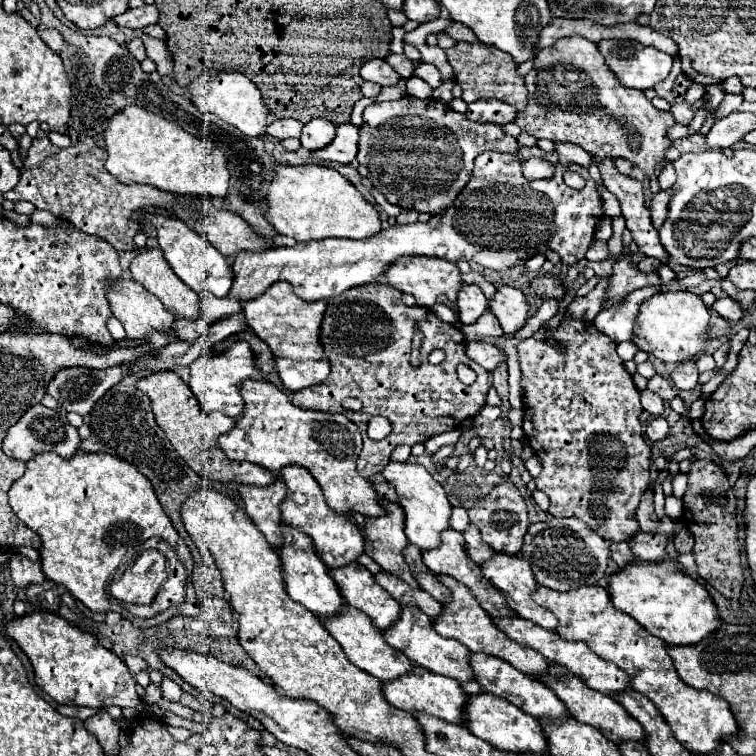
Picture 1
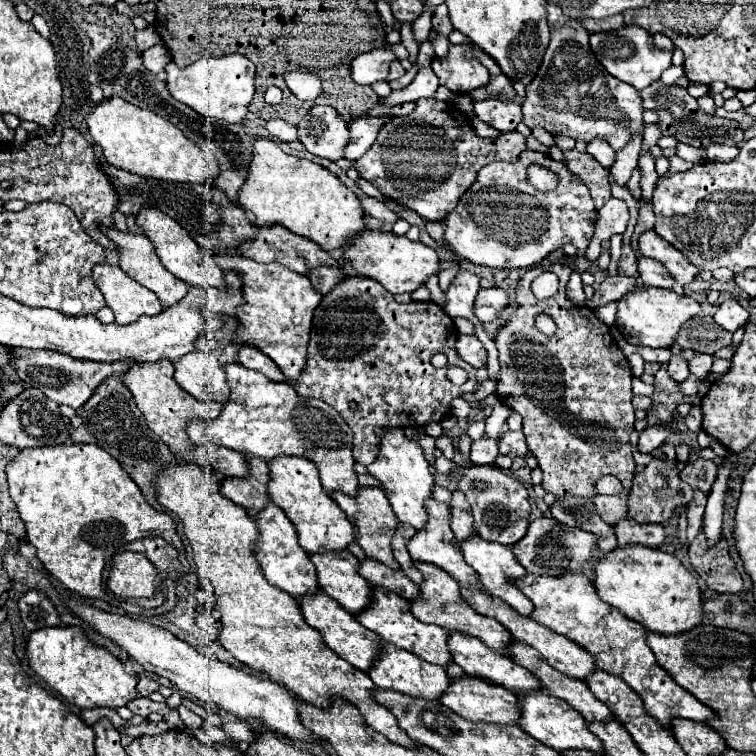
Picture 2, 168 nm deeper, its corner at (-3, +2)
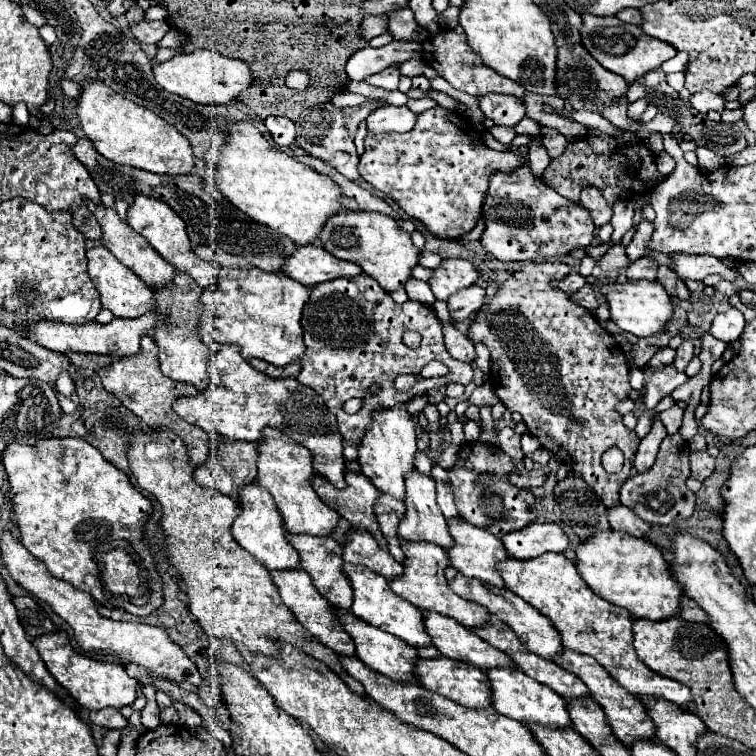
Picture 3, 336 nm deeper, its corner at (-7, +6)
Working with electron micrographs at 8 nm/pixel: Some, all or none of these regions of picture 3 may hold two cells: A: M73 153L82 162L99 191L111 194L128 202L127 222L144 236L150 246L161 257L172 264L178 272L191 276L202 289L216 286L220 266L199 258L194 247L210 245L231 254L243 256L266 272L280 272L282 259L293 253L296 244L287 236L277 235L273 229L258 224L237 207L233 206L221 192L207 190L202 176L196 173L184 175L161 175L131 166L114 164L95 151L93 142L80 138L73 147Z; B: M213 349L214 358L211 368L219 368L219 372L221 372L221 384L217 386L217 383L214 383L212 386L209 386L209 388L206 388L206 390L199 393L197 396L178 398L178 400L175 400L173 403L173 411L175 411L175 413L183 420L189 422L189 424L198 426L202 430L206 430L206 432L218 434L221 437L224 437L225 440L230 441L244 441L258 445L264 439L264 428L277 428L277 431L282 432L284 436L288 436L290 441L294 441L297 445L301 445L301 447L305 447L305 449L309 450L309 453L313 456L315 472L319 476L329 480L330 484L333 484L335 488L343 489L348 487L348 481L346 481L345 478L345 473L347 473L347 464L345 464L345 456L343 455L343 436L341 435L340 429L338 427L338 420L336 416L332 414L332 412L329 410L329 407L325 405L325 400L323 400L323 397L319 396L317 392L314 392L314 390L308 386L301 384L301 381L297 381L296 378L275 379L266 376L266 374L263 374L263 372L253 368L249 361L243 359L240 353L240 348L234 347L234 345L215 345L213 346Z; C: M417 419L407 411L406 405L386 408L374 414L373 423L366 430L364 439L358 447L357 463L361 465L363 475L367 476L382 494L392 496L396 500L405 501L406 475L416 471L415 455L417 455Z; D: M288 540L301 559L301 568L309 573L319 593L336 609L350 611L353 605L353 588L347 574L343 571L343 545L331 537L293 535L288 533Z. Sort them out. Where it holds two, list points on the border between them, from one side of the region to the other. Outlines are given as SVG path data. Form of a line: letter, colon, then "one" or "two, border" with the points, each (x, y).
A: two, border (130, 204), (139, 194), (155, 197), (163, 201), (185, 224), (186, 234), (193, 247)
B: one
C: one
D: one

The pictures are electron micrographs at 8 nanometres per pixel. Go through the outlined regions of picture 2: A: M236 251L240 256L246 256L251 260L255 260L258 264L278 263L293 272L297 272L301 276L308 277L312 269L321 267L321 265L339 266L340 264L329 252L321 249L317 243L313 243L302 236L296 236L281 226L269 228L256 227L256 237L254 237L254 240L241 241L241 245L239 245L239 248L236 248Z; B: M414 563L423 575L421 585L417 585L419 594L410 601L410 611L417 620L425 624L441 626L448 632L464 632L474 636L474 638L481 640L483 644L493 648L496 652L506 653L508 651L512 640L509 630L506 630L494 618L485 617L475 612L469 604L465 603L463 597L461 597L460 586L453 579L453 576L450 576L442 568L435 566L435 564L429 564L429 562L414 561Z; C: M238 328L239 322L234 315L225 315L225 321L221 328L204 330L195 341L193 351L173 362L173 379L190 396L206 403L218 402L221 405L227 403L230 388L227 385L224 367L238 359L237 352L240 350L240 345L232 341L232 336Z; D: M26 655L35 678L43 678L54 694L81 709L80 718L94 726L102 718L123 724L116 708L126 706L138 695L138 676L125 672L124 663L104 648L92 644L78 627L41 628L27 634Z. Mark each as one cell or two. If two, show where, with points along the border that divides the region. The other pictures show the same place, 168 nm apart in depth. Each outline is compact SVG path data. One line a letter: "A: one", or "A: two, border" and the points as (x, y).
A: one
B: one
C: one
D: two, border (114, 709), (100, 706), (85, 708), (81, 711)

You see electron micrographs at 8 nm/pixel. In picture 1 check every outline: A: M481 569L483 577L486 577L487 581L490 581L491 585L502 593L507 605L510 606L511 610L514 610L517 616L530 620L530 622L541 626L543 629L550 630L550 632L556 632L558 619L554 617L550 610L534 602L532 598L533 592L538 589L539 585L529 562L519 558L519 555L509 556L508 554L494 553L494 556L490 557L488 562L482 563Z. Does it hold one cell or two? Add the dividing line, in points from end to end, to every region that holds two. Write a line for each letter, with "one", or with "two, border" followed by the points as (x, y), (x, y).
A: one

